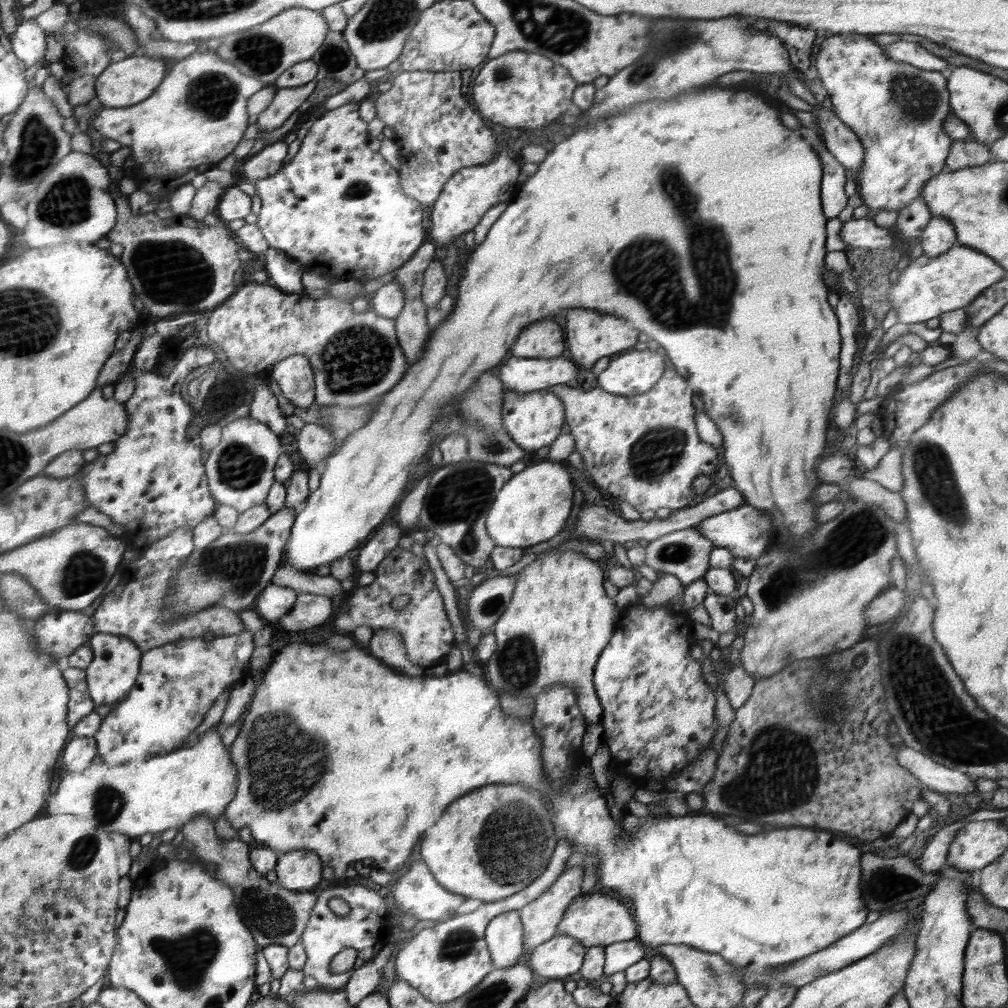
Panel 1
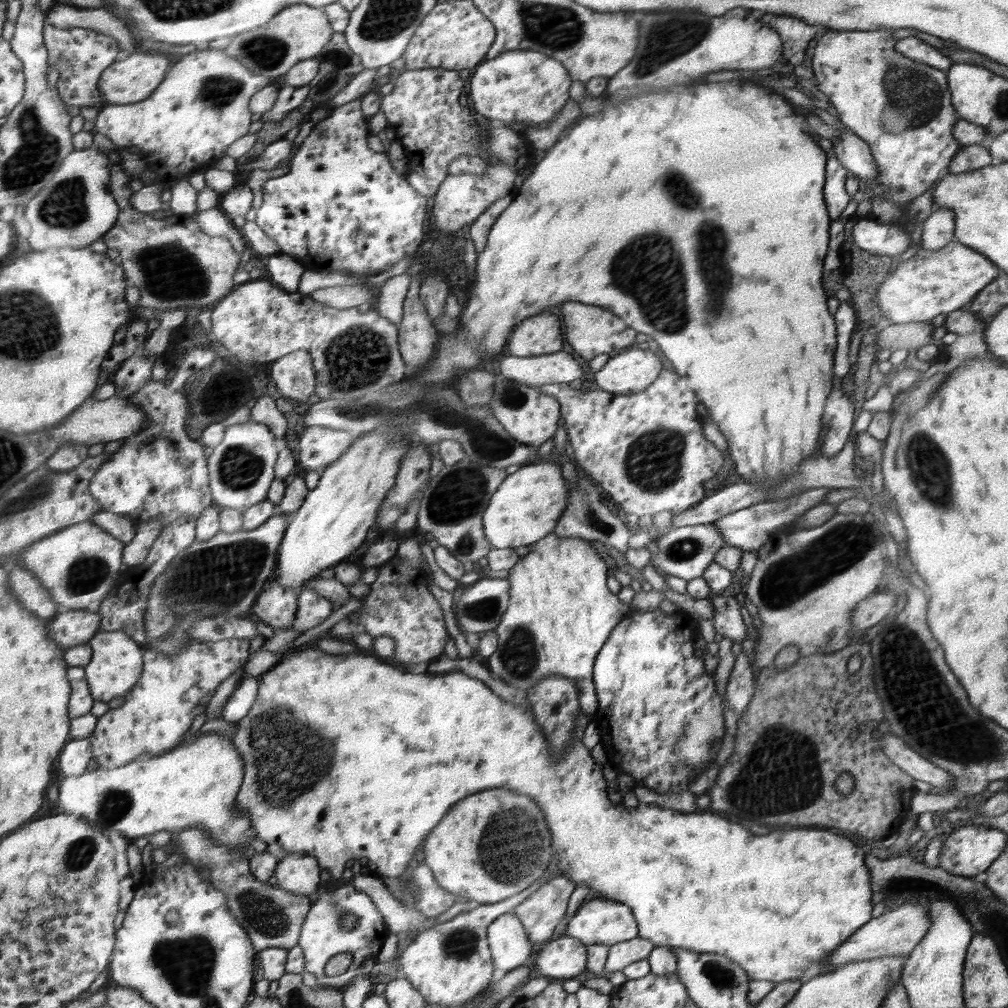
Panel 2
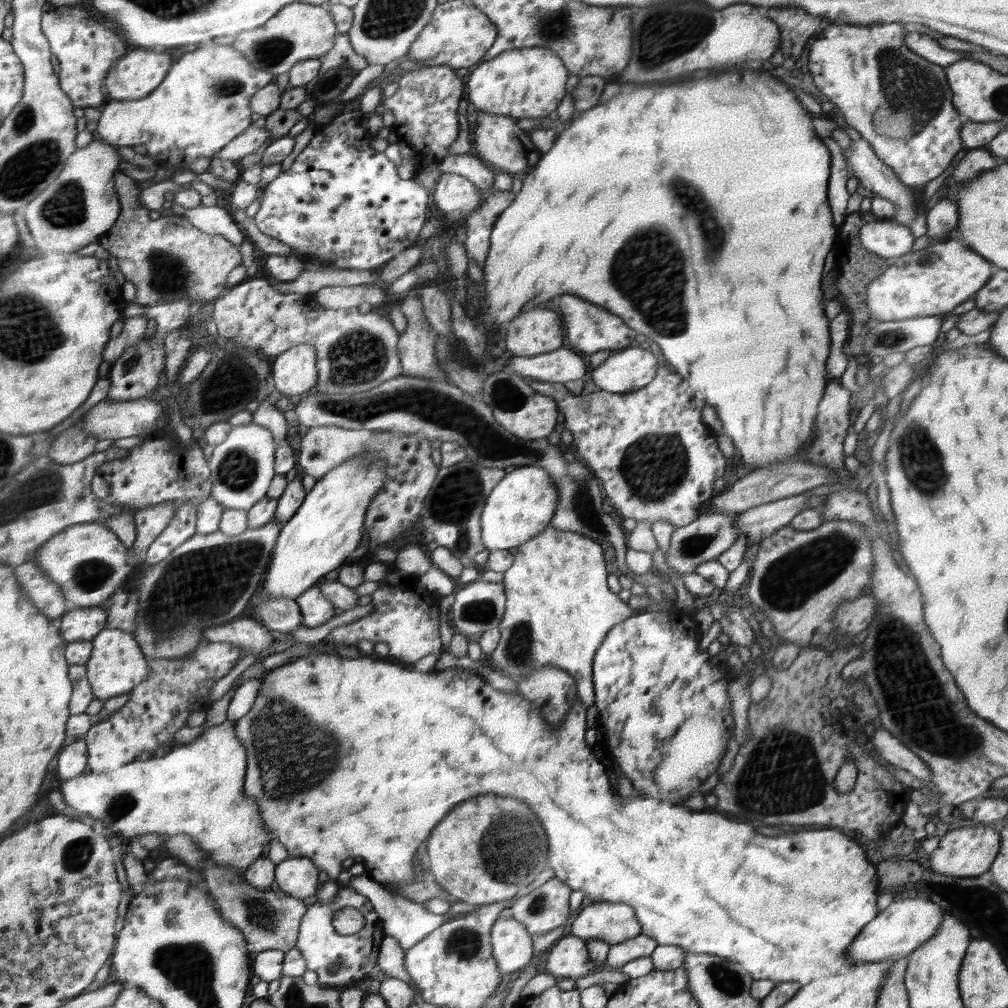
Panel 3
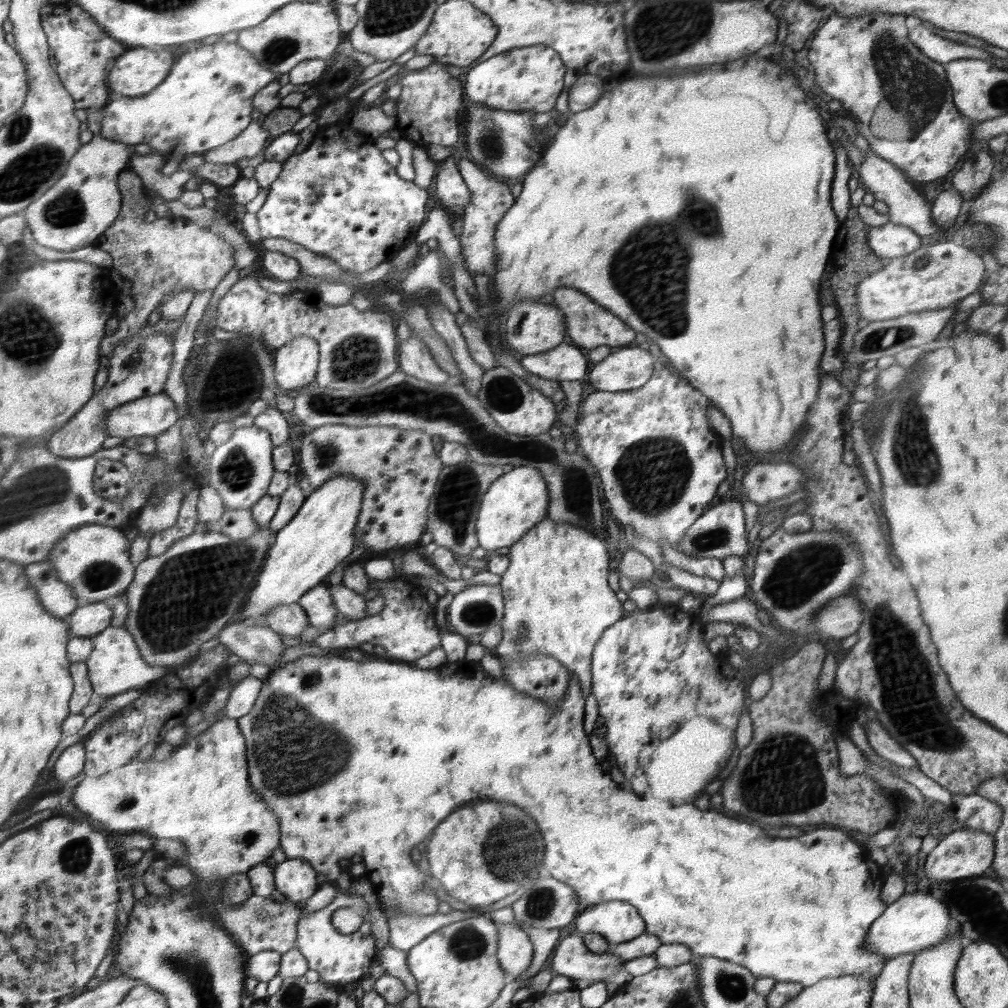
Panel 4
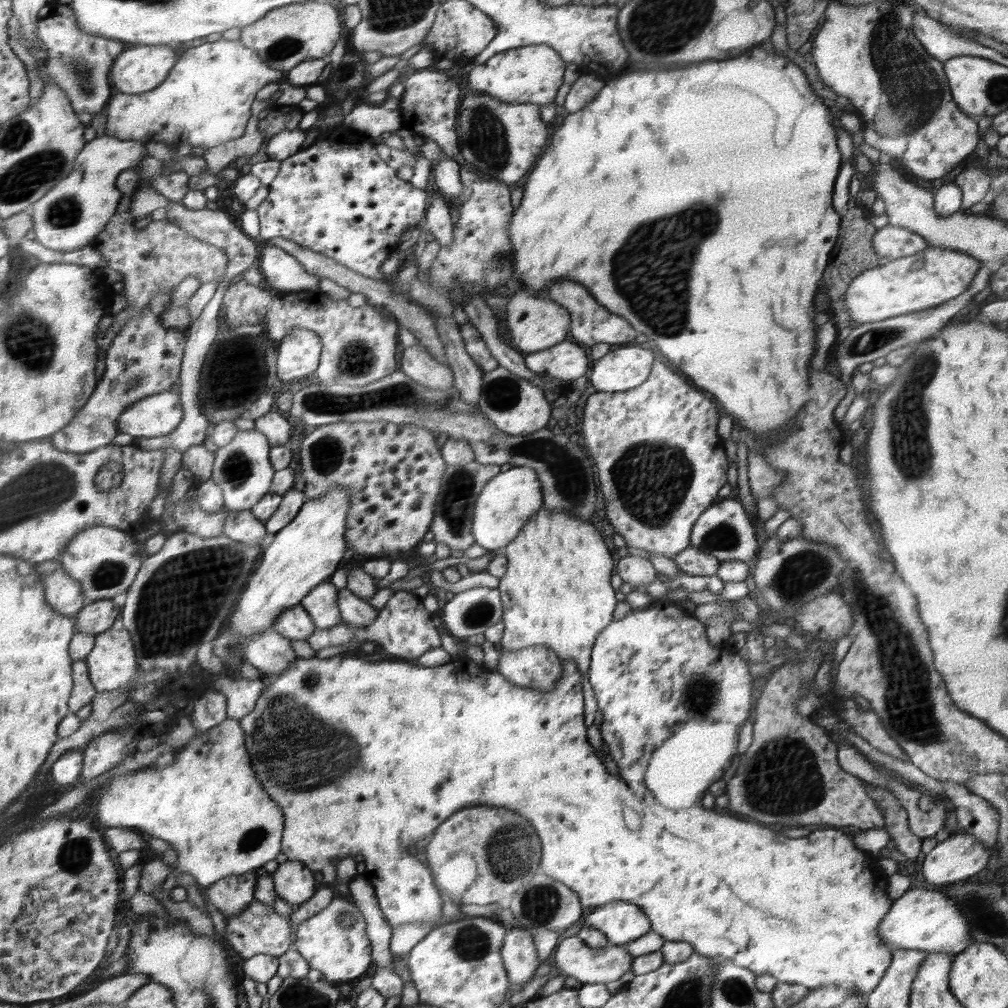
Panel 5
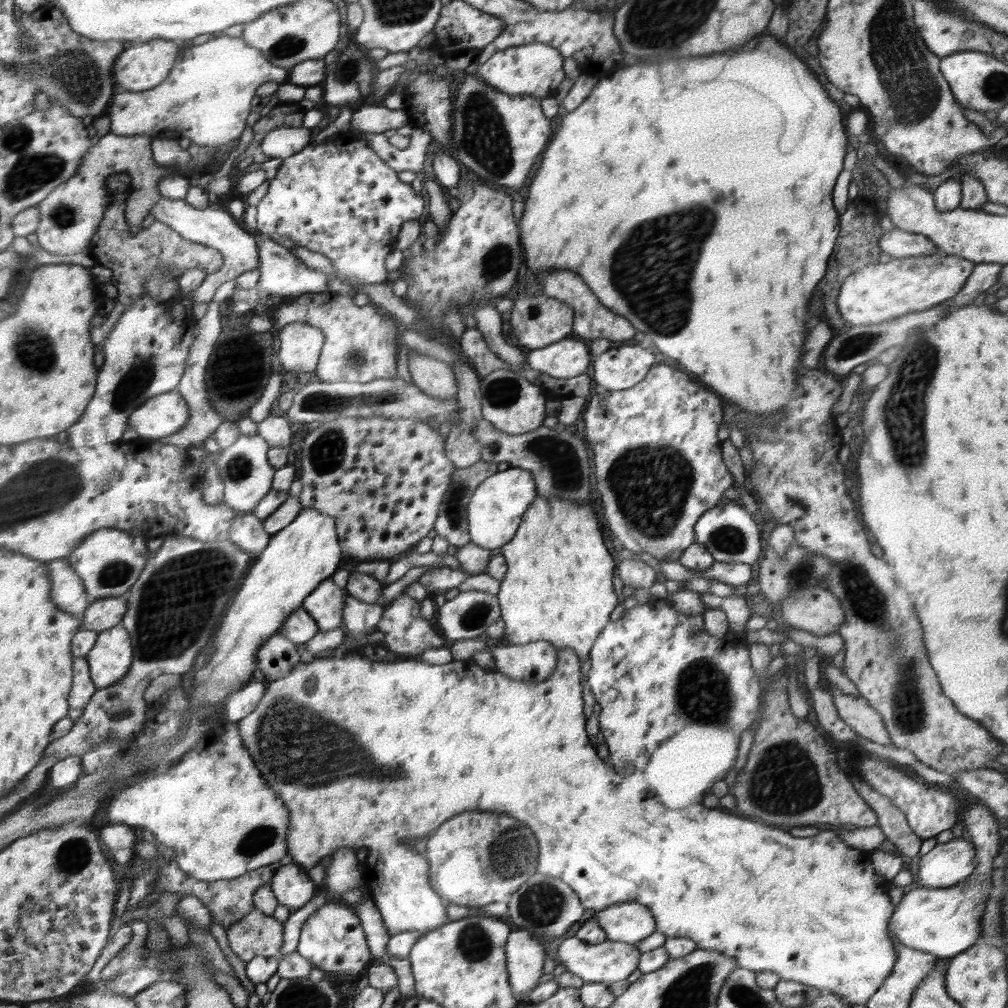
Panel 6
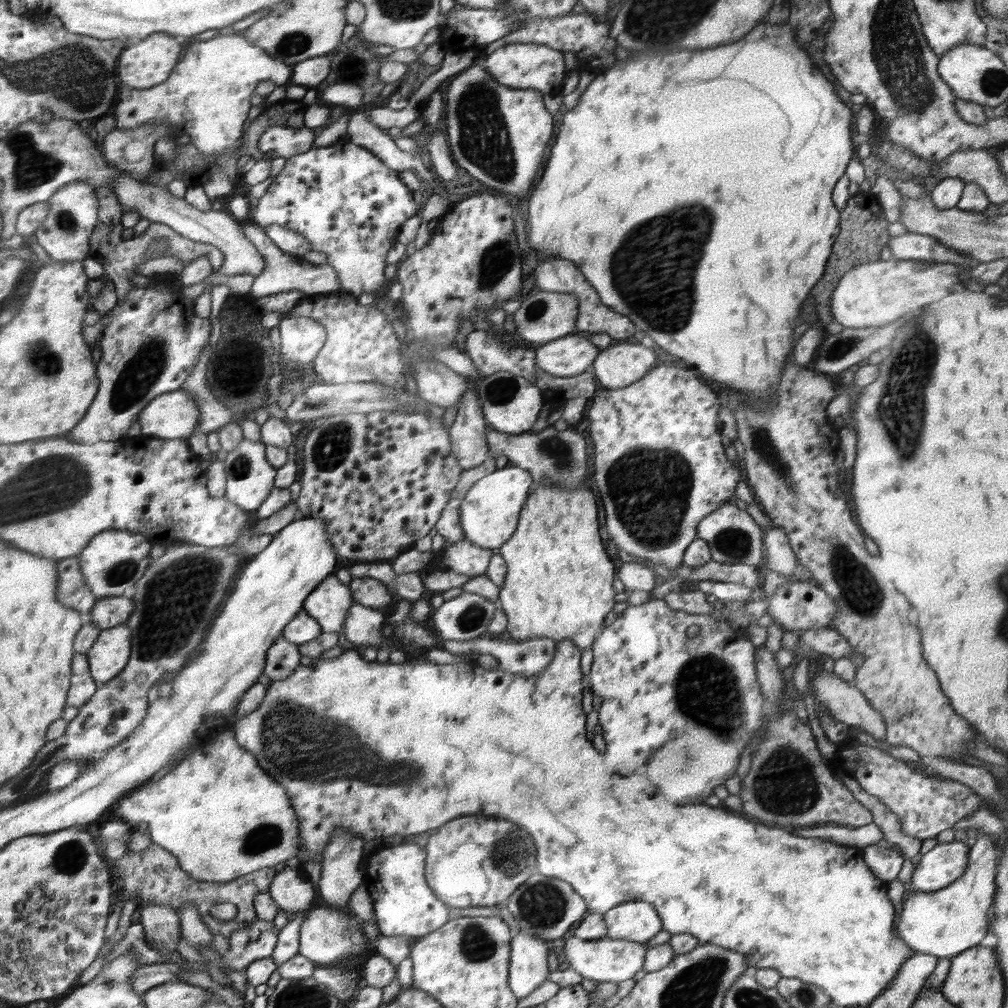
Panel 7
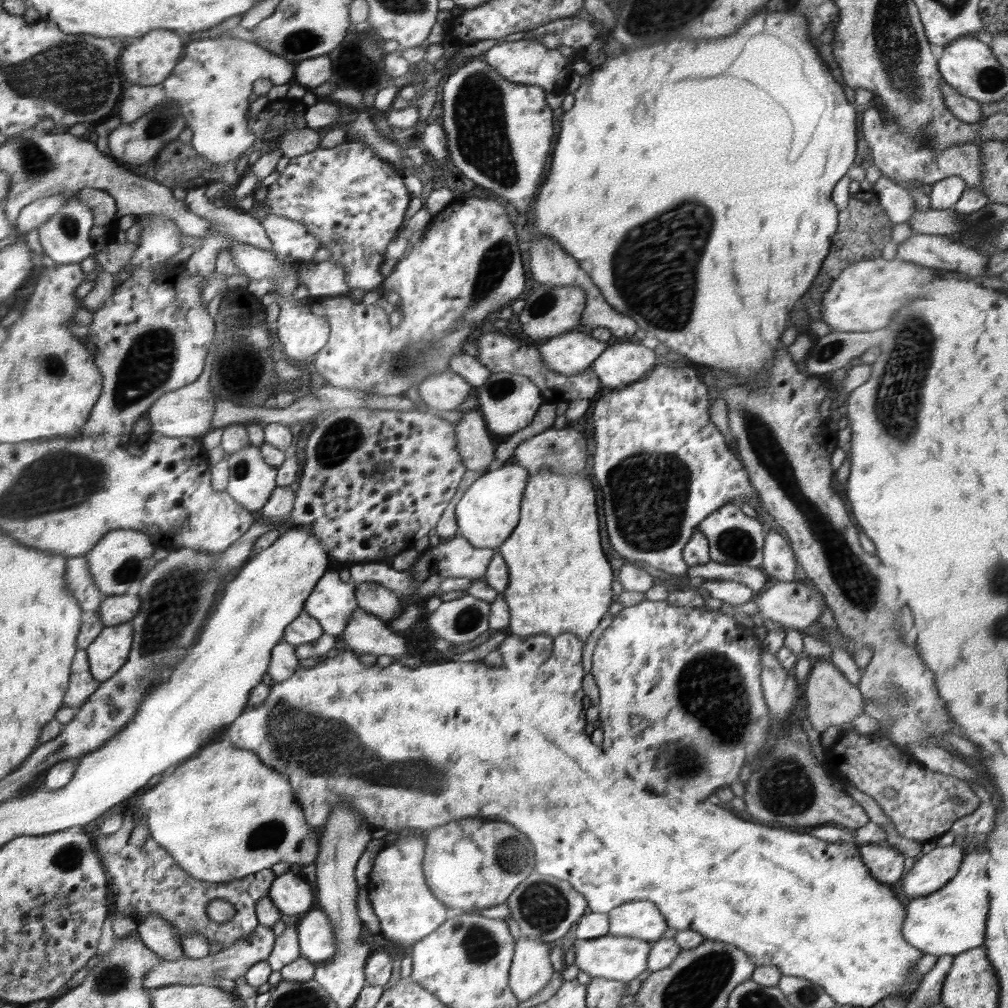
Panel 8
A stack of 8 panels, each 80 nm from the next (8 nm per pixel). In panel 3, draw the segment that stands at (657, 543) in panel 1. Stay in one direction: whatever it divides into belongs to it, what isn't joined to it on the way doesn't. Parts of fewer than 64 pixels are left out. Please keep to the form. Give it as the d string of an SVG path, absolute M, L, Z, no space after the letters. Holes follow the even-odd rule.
M710 512L700 515L693 523L686 524L685 527L673 530L670 545L665 552L666 564L676 570L680 575L694 573L698 565L716 560L720 554L726 552L730 546L736 542L737 516L740 512Z

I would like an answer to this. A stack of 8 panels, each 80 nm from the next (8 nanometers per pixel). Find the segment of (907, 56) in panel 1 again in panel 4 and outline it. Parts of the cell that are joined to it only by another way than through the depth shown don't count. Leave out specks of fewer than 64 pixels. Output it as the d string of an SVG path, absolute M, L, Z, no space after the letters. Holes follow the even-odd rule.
M920 24L918 28L914 28L908 34L910 40L914 40L914 46L926 55L935 60L948 64L958 58L976 58L976 60L988 60L988 50L980 50L974 46L962 46L956 42L950 42L942 36L932 34L924 24Z

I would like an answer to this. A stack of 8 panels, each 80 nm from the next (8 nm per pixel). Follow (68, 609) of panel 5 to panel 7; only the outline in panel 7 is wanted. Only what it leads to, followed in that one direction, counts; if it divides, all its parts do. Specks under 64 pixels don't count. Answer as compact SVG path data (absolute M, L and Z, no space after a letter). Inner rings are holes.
M77 557L59 559L58 574L60 574L58 598L62 605L77 610L85 617L89 615L98 601L90 588L86 587Z

